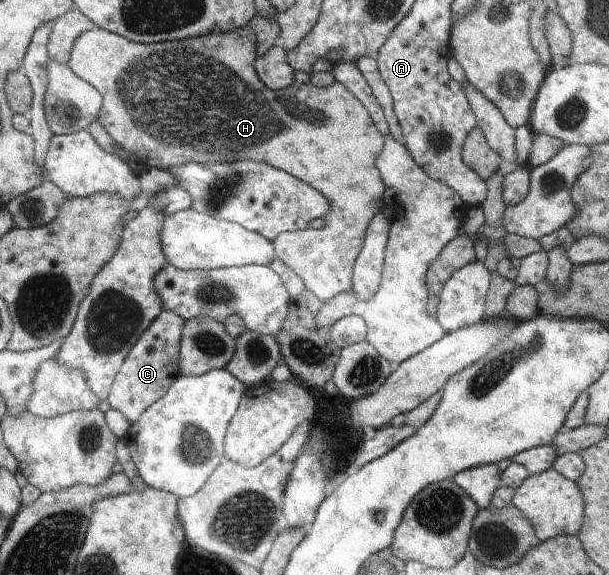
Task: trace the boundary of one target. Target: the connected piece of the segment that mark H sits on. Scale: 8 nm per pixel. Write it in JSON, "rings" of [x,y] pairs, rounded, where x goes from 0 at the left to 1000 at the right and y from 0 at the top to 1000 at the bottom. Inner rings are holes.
{"rings":[[[406,43],[399,49],[384,49],[378,56],[345,56],[340,61],[310,66],[310,71],[287,71],[287,75],[255,75],[255,78],[228,78],[207,64],[177,57],[164,49],[149,49],[148,54],[133,57],[118,80],[112,117],[135,141],[146,144],[159,155],[167,167],[166,191],[163,193],[161,212],[172,223],[172,228],[189,243],[189,249],[207,264],[217,266],[230,275],[228,283],[236,290],[255,290],[264,296],[284,297],[284,290],[317,282],[319,285],[374,285],[392,280],[412,278],[414,282],[432,282],[445,290],[465,296],[468,301],[504,317],[511,325],[525,332],[542,350],[545,367],[534,377],[535,393],[527,400],[507,397],[498,402],[460,405],[448,419],[450,438],[471,464],[476,464],[502,496],[502,503],[517,511],[527,523],[537,523],[560,508],[578,503],[580,463],[585,447],[589,443],[598,424],[598,409],[603,393],[612,376],[626,365],[622,353],[632,332],[624,297],[619,294],[616,278],[622,263],[629,259],[631,238],[619,226],[619,219],[599,184],[580,165],[565,148],[548,143],[542,150],[521,153],[514,146],[501,146],[483,141],[466,157],[443,157],[425,137],[419,123],[420,96],[419,59]]]}

